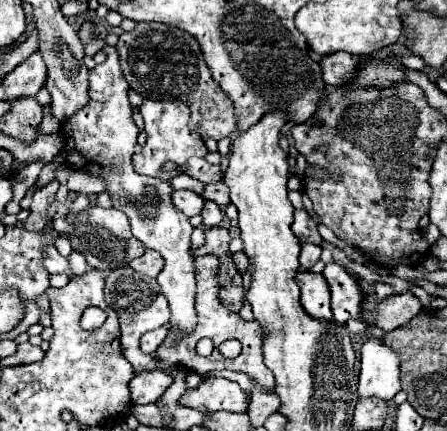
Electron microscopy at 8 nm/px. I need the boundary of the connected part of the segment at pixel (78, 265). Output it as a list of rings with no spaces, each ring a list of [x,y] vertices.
[[[71,251],[71,255],[69,255],[67,259],[69,259],[69,267],[71,267],[71,271],[73,271],[75,275],[79,275],[79,273],[83,273],[83,271],[89,269],[85,257],[83,257],[81,253],[77,253],[77,251]]]

